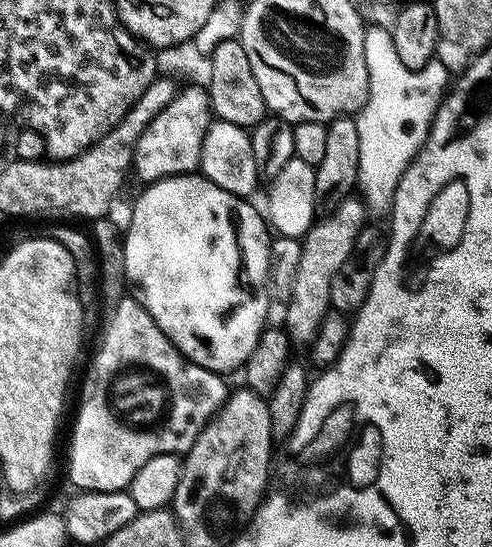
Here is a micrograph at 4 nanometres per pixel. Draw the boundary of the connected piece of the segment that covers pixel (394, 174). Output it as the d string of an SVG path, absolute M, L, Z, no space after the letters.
M392 46L390 57L374 57L374 65L368 65L368 77L372 77L372 95L368 95L372 101L366 101L356 114L360 131L357 188L362 189L371 214L386 215L394 205L394 192L404 171L430 133L430 124L448 89L448 71L437 59L426 64L426 71L404 67Z

